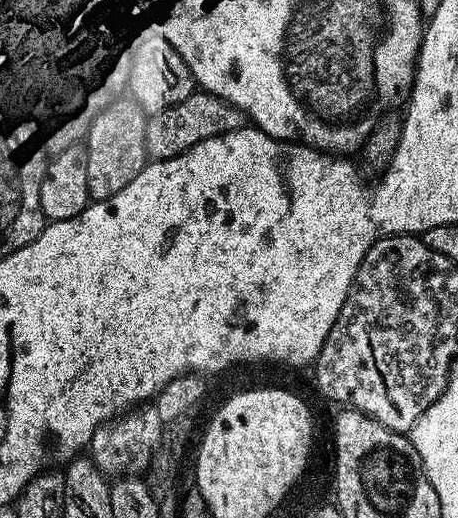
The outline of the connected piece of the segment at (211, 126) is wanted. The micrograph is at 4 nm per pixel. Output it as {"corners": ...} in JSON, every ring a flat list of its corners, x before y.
{"corners":[[196,91,189,95,189,99,181,99,173,107,165,107,165,111,157,111,147,118,145,127,145,147,148,158,164,161,176,157,191,149,205,139,213,139,217,135,225,135,229,131,244,128,243,112,233,107,225,99,212,93]]}

